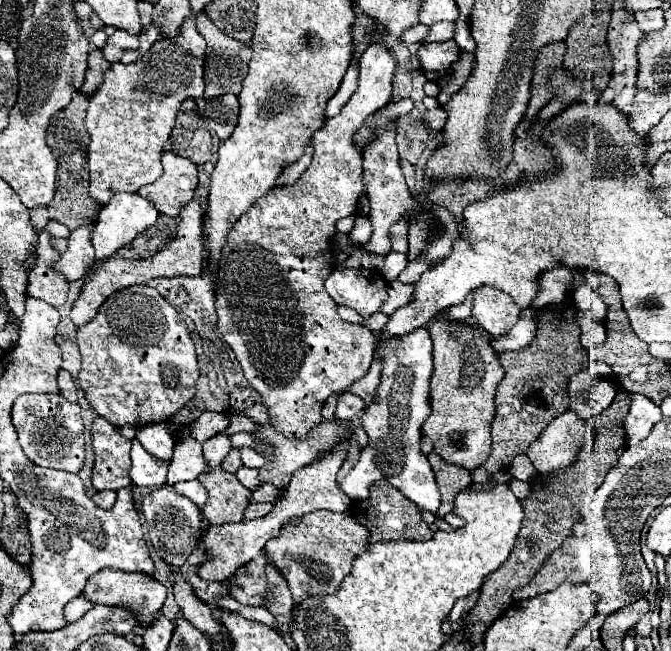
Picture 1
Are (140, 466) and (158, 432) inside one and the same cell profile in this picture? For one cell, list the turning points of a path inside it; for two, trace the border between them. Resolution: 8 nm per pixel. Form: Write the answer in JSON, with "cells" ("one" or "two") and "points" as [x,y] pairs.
{"cells":"two","points":[[135,438],[141,442],[143,448],[151,456],[159,460],[168,461]]}

